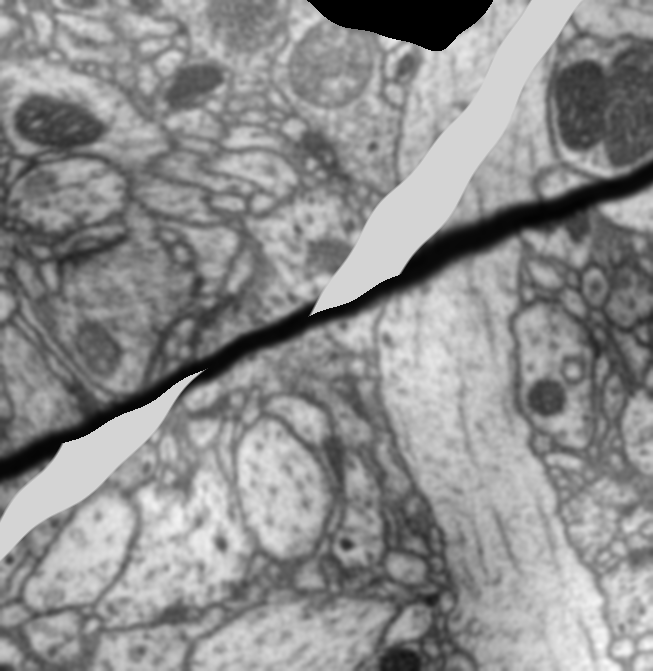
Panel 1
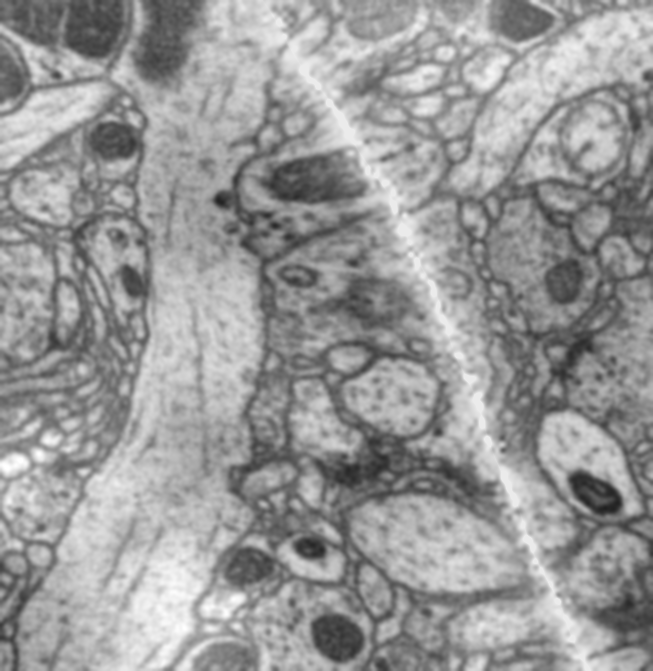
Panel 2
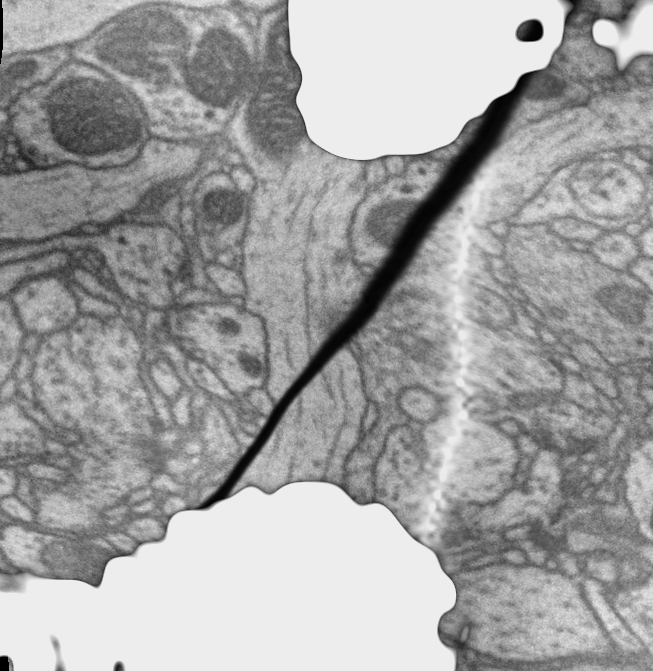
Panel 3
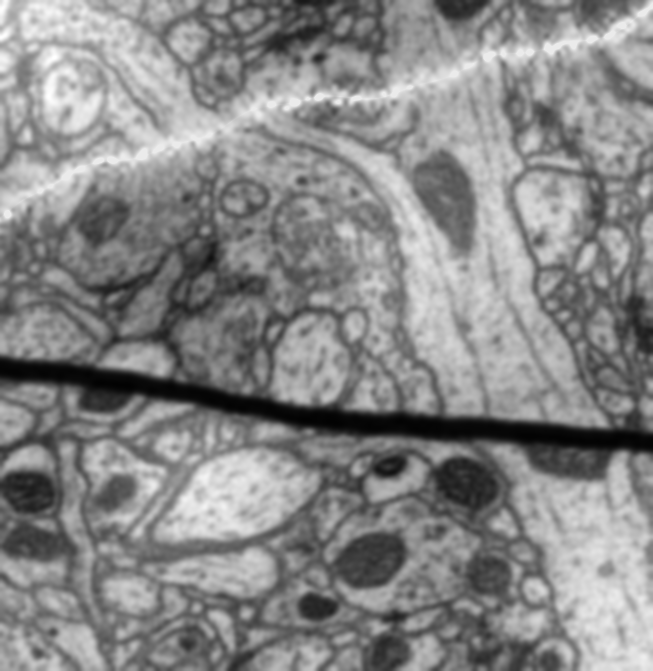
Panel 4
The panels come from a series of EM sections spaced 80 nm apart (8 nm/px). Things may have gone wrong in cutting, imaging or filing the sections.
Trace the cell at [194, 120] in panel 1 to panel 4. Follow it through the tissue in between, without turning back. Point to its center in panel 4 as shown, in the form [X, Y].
[190, 40]

